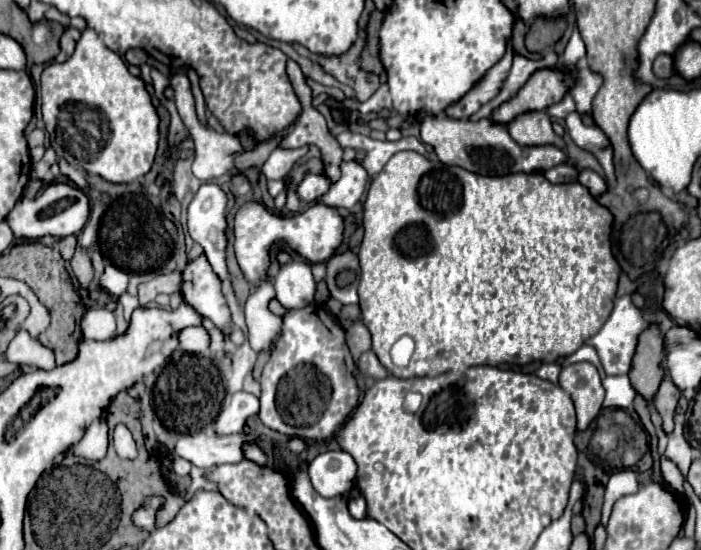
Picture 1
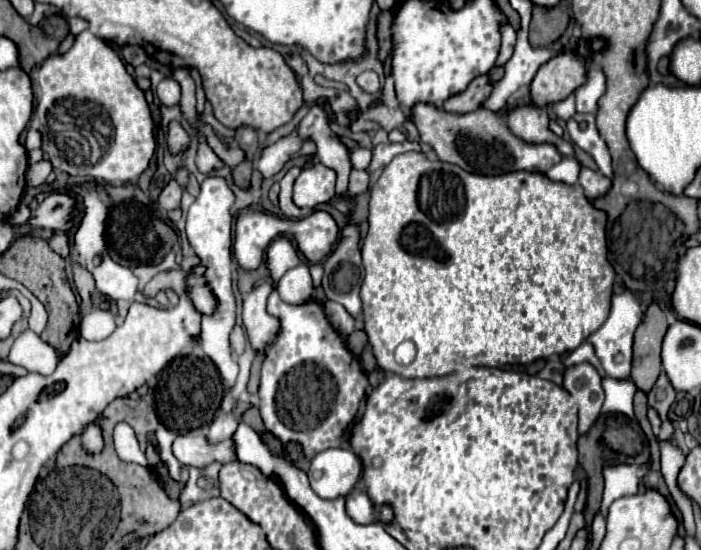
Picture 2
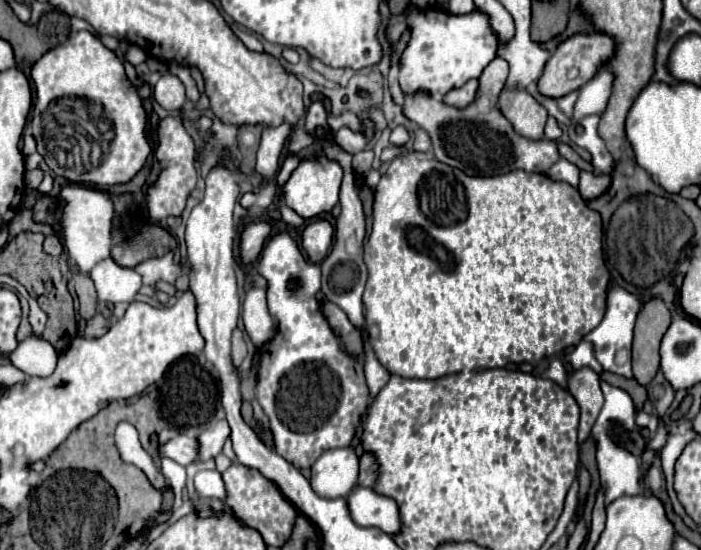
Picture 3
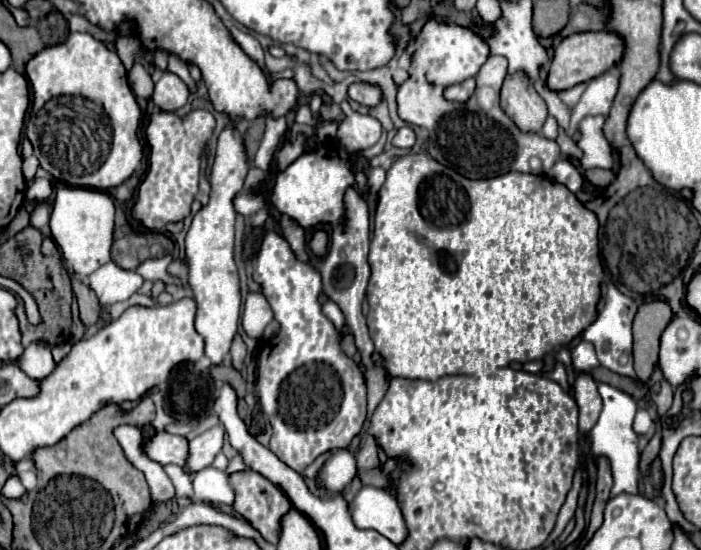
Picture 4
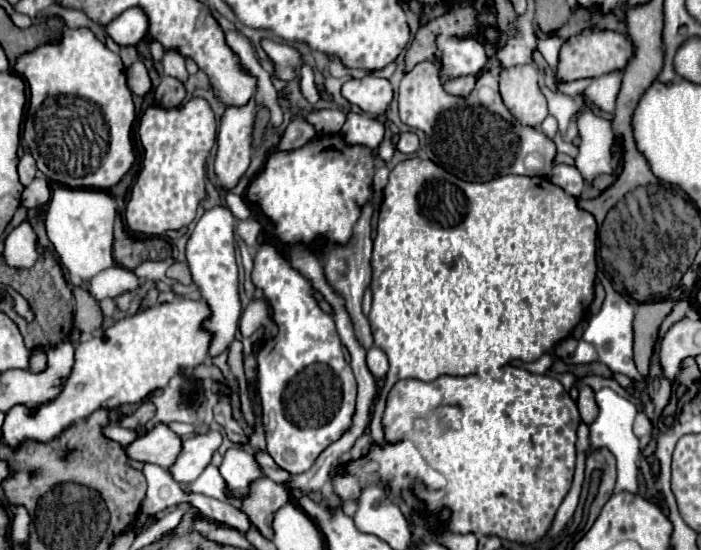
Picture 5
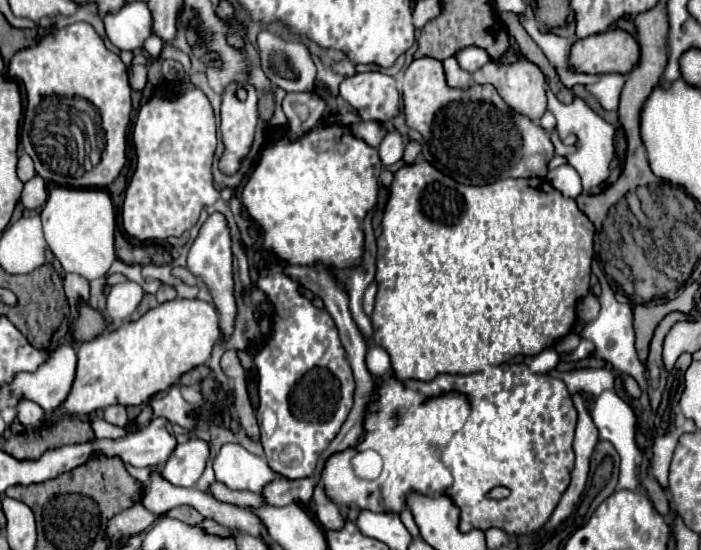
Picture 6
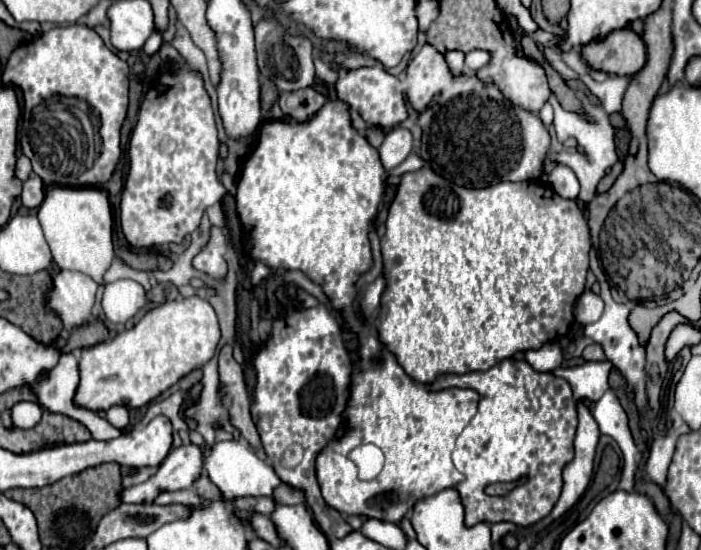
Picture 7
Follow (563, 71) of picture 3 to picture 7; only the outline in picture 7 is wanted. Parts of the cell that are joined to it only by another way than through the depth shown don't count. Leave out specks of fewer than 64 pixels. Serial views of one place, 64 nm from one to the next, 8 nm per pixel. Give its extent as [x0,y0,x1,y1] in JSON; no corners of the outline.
[582,30,646,76]

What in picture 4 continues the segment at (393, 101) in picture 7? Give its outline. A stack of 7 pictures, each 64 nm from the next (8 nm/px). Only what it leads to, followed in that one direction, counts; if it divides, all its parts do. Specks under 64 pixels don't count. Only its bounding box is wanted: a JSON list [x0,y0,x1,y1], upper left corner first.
[348,82,384,108]

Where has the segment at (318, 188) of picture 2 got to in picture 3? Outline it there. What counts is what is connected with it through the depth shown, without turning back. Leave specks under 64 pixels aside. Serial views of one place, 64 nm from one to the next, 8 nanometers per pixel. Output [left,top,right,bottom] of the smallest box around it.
[282,154,344,220]

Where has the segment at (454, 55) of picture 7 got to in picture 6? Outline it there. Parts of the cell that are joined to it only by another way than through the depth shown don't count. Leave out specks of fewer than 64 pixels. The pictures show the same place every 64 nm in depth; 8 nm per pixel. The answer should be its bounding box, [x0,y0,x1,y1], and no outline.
[444,56,470,88]

